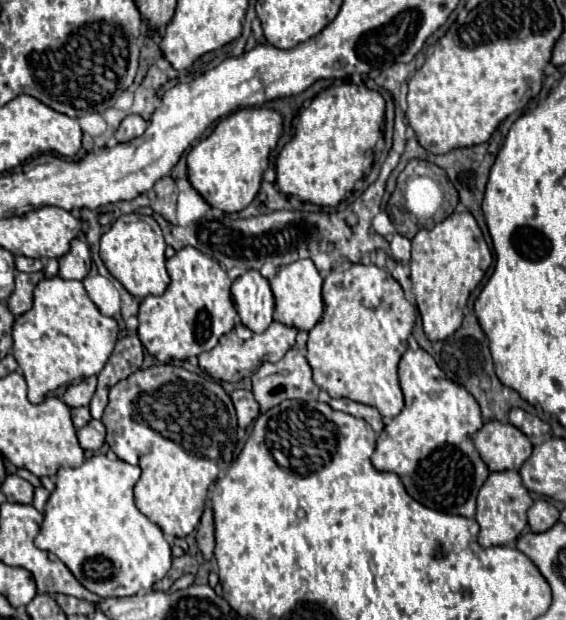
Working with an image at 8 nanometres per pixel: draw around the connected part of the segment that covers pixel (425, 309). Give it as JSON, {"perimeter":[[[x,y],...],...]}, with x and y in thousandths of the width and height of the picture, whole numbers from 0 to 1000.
{"perimeter":[[[797,344],[769,369],[744,369],[726,392],[726,469],[747,515],[751,540],[758,550],[790,547],[814,527],[825,482],[867,427],[867,405],[832,344]]]}

